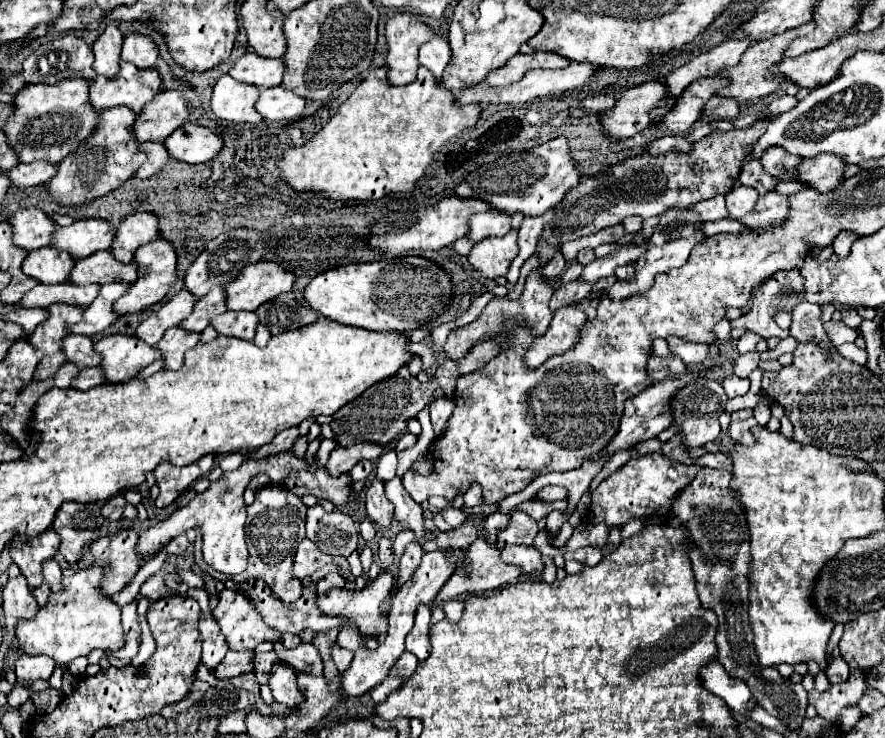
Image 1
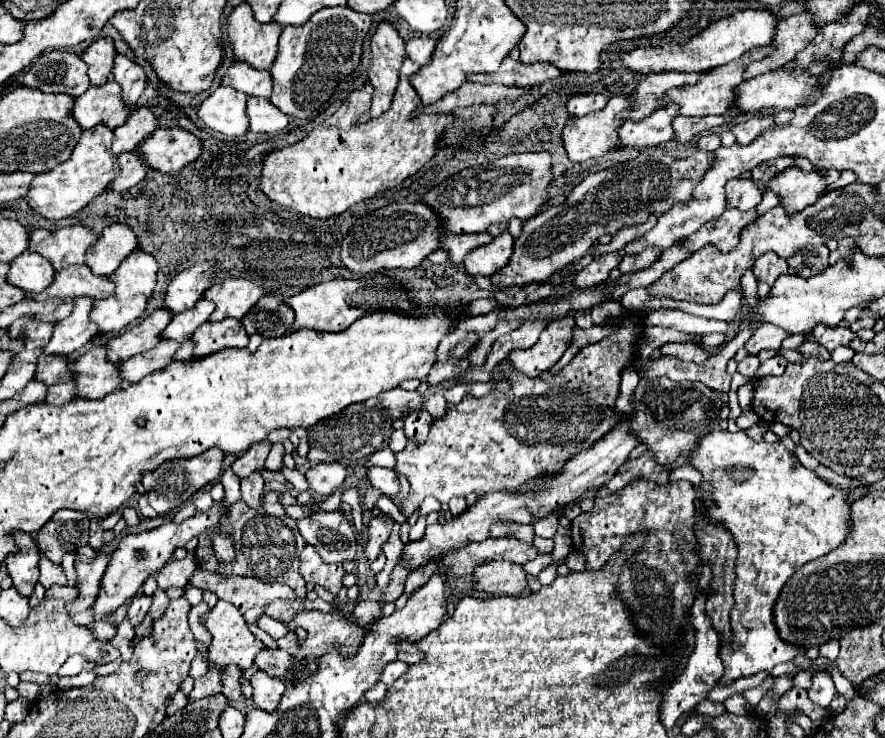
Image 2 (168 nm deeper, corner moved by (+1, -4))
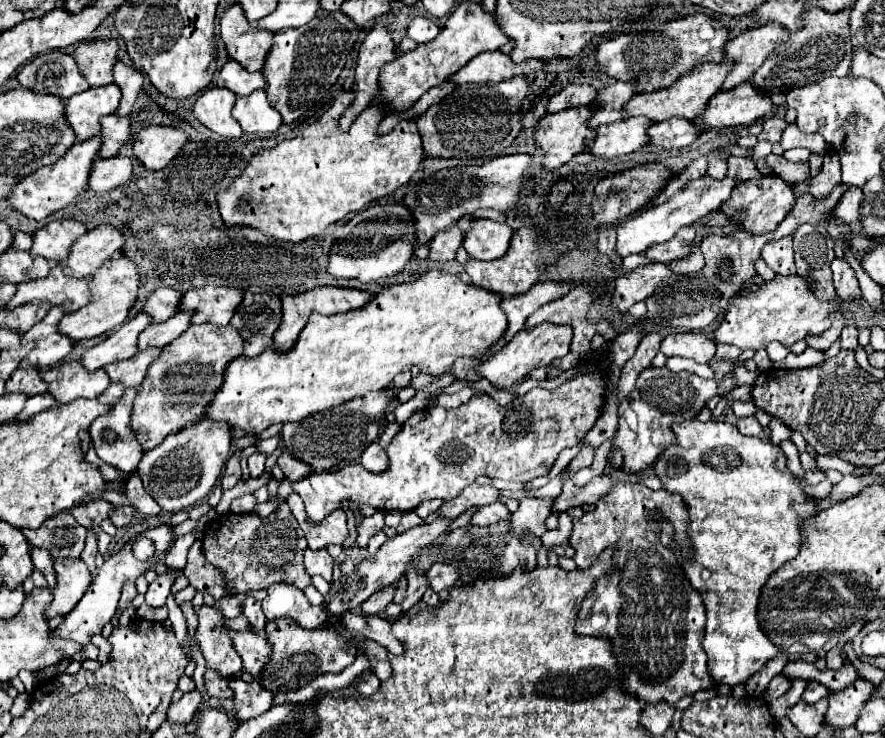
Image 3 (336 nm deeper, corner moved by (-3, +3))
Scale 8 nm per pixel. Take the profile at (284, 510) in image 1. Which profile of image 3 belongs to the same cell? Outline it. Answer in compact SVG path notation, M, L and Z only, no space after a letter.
M281 503L281 507L269 517L259 517L257 513L225 513L209 521L203 531L203 553L209 563L225 573L233 593L267 590L272 583L279 581L305 589L311 585L311 575L303 567L305 547L305 533L287 503Z

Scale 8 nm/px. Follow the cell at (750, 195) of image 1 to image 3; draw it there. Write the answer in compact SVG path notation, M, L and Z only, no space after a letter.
M731 157L731 159L729 159L727 177L729 177L729 179L737 179L737 181L749 181L749 179L759 179L759 171L757 171L753 159Z

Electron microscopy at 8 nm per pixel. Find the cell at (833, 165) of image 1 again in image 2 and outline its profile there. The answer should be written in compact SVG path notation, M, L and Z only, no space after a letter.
M791 166L775 174L767 184L767 190L781 198L785 212L791 216L797 210L803 210L805 206L817 202L817 198L823 196L825 186L825 180L817 172L805 172L797 166Z

